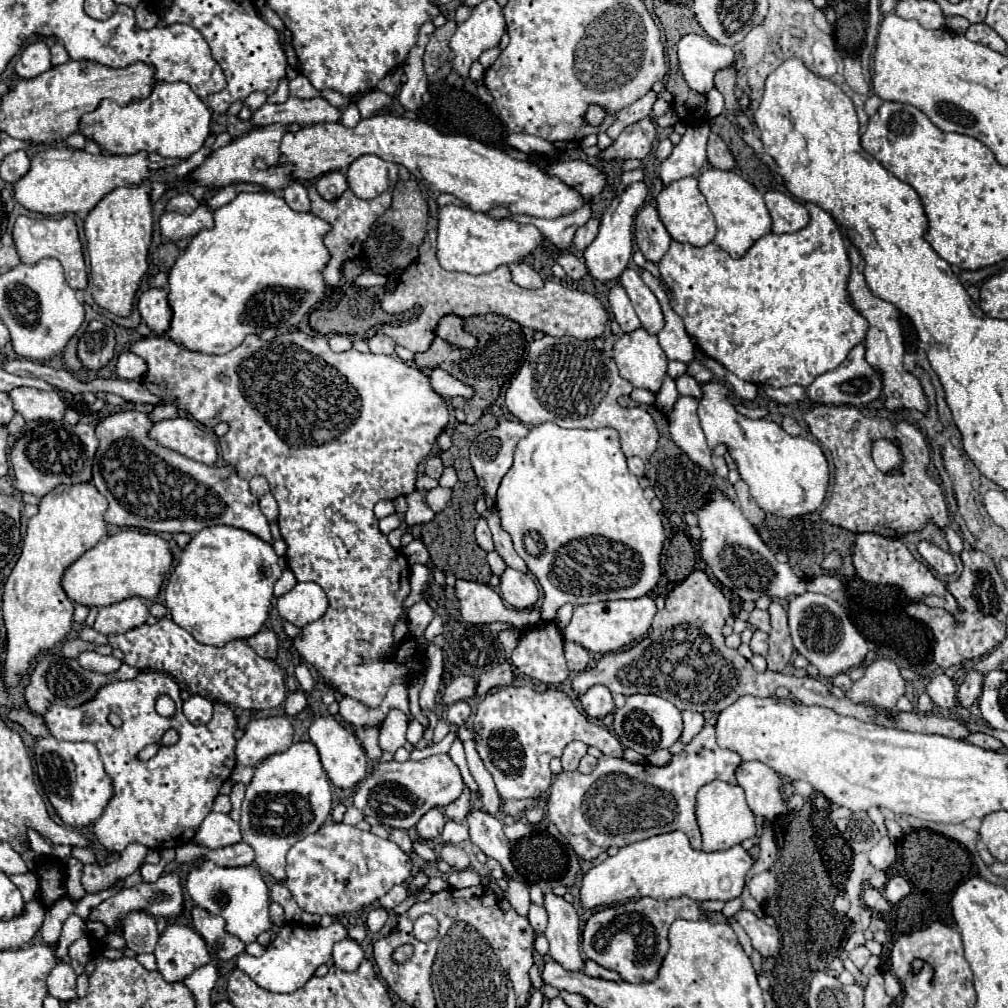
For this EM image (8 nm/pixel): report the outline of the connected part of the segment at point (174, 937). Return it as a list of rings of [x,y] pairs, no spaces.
[[[169,924],[155,946],[155,960],[167,982],[181,982],[195,968],[209,964],[211,956],[205,940],[193,928]]]

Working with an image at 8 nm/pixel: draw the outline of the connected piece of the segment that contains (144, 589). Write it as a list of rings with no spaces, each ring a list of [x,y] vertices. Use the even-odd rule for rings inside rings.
[[[127,528],[103,538],[97,546],[93,546],[77,562],[73,562],[63,576],[63,588],[73,602],[97,608],[111,606],[131,596],[153,600],[159,594],[171,564],[173,554],[165,538],[153,532]]]

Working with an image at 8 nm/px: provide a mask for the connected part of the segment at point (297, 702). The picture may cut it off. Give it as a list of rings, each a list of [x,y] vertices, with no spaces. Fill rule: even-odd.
[[[295,692],[295,694],[289,694],[287,696],[287,700],[285,700],[285,714],[287,716],[299,714],[303,708],[305,708],[305,694]]]

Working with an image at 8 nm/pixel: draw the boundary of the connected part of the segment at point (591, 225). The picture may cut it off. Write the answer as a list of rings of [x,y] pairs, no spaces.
[[[591,218],[585,226],[581,226],[581,228],[575,232],[575,236],[573,236],[575,248],[577,248],[579,252],[583,252],[583,250],[595,240],[597,232],[599,232],[599,220],[597,220],[597,218]]]

